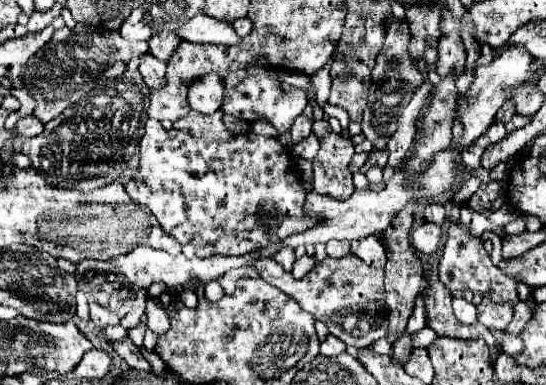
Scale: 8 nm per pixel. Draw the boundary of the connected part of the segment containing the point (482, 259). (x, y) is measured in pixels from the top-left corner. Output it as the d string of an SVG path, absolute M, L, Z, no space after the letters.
M459 222L449 224L447 230L447 242L445 250L439 262L439 280L455 294L463 290L471 290L473 294L489 296L493 302L507 302L507 304L517 304L519 294L517 294L517 282L509 276L503 276L499 268L491 262L481 236L473 236L471 228L461 226Z

